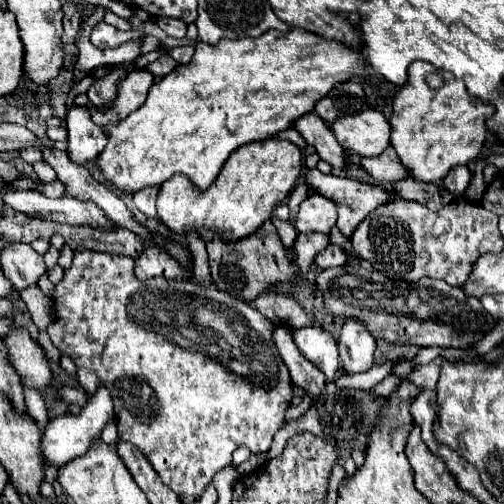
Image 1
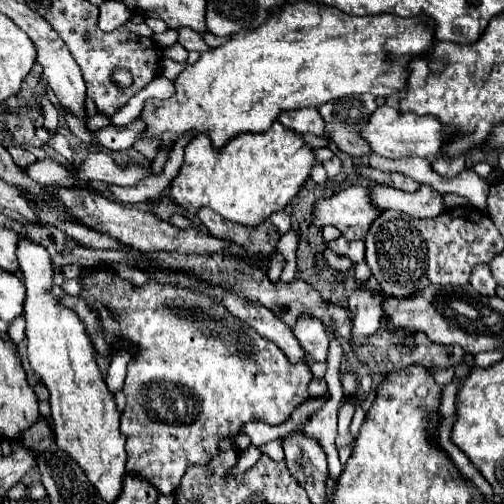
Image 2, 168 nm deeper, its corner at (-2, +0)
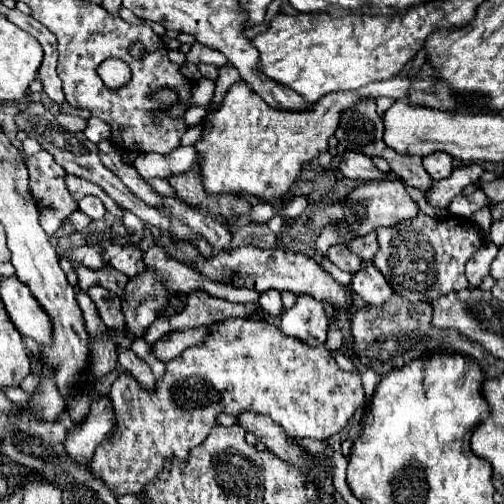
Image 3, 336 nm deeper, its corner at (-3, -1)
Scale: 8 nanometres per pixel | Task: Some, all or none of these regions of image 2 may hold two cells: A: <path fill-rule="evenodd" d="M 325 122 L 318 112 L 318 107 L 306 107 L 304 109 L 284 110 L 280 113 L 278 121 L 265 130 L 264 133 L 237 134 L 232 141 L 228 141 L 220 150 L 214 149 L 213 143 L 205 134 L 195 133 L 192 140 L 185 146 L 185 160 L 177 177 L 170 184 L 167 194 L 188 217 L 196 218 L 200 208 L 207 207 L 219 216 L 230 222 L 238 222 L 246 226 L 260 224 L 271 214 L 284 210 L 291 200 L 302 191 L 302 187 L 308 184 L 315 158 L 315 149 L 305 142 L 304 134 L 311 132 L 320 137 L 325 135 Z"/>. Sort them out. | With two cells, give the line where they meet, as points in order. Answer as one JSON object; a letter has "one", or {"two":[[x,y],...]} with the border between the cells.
{"A":{"two":[[277,121],[290,128],[303,135]]}}

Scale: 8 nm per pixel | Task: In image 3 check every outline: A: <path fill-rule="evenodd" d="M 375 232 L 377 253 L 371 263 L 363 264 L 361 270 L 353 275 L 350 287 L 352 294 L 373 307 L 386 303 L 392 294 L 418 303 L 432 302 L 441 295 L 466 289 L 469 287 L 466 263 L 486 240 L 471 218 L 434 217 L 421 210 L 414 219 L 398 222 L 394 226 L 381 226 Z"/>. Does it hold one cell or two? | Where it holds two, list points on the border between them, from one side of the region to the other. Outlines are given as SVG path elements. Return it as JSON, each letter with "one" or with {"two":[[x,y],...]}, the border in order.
{"A":{"two":[[372,261],[383,277],[393,293]]}}

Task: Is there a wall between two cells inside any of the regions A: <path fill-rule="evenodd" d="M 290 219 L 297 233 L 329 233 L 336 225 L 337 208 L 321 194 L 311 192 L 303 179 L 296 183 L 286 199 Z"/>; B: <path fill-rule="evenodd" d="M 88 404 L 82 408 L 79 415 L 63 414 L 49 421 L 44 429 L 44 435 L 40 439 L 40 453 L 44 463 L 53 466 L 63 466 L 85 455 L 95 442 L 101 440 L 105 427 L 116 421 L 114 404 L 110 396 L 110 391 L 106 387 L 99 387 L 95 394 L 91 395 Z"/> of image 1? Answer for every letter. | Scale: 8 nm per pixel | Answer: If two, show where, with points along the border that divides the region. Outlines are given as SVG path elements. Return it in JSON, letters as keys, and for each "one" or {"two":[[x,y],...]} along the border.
{"A":{"two":[[311,192],[298,204],[291,220]]},"B":"one"}

